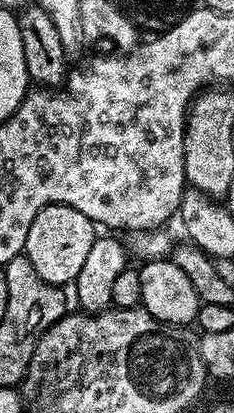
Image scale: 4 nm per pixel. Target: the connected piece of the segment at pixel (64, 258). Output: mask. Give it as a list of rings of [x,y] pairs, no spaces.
[[[47,205],[34,215],[34,223],[30,223],[30,231],[26,231],[26,243],[23,256],[34,263],[34,271],[46,279],[46,283],[68,287],[76,280],[76,276],[85,266],[86,255],[98,236],[97,226],[82,211],[74,211],[74,207],[65,205]]]

